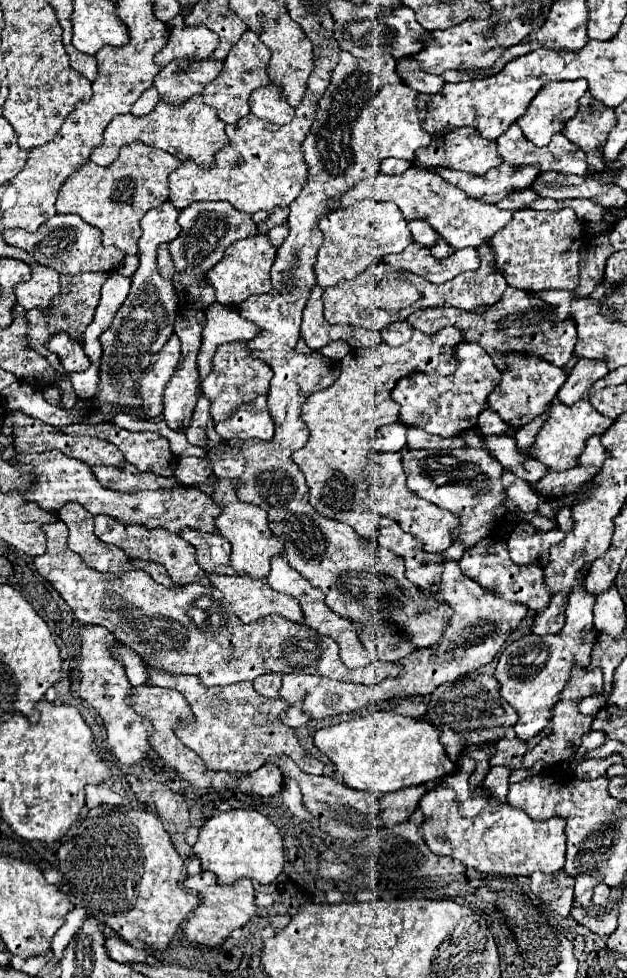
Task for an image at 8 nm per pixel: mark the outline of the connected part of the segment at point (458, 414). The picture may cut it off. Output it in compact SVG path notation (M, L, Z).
M463 342L457 346L459 366L453 376L429 376L411 374L397 382L391 396L401 406L399 422L405 426L417 426L439 436L457 436L467 428L475 428L477 416L487 410L487 396L499 384L499 370L495 368L491 356L473 342Z

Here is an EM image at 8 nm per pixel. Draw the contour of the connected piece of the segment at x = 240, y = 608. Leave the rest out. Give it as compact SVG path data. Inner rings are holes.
M207 574L209 582L219 588L223 594L225 594L225 600L231 604L231 612L243 622L243 624L251 624L251 622L257 622L265 616L271 616L271 614L279 614L287 620L293 620L293 622L299 622L303 618L303 612L301 612L301 606L299 602L289 596L289 594L283 594L283 592L275 592L265 578L261 580L255 580L255 578L249 578L249 576L221 576L221 574Z

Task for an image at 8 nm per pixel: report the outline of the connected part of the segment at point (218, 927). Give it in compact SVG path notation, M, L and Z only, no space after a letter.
M199 872L197 876L189 876L185 878L183 886L191 892L195 892L199 896L199 906L195 908L193 916L187 920L185 926L185 936L187 940L193 944L203 944L203 946L219 946L223 944L229 934L235 928L245 926L251 916L255 914L257 906L255 906L255 890L253 890L253 882L249 878L241 878L235 884L227 884L221 886L217 884L217 878L213 872Z

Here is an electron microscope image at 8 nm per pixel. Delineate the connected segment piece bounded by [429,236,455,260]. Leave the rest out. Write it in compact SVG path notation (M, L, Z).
M441 236L437 238L437 242L435 242L435 246L431 246L429 248L431 250L431 254L437 258L437 260L443 260L443 258L447 258L447 256L451 256L451 252L455 252L455 248L451 248Z

